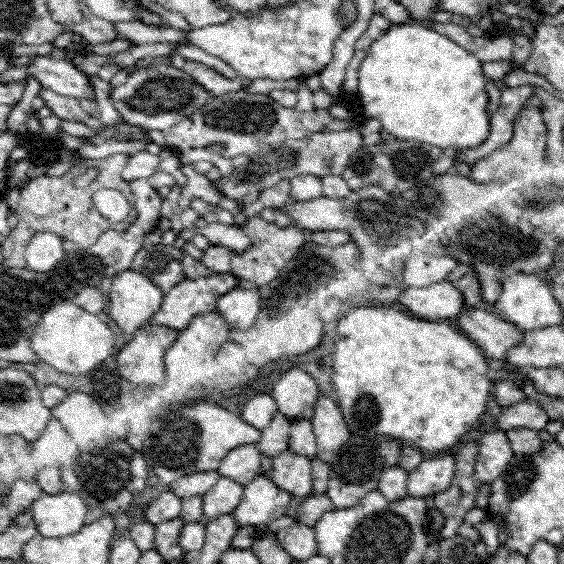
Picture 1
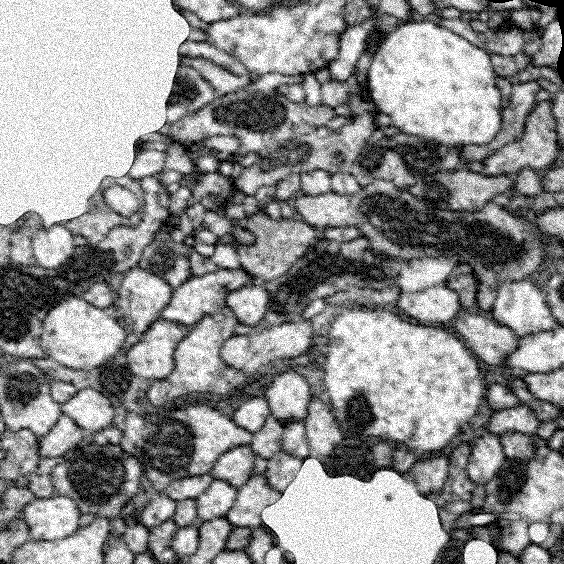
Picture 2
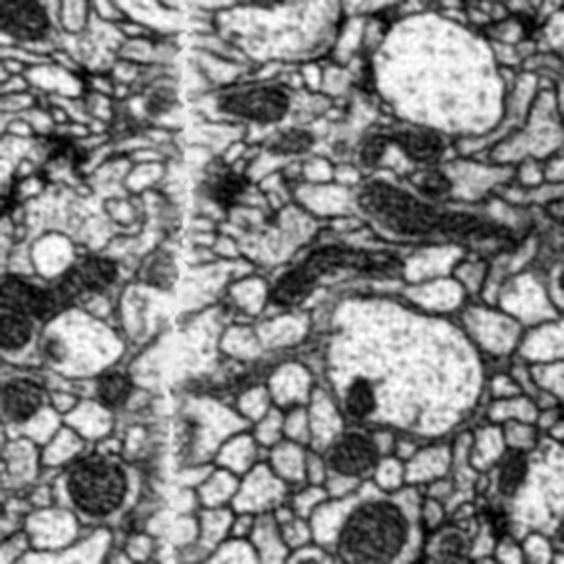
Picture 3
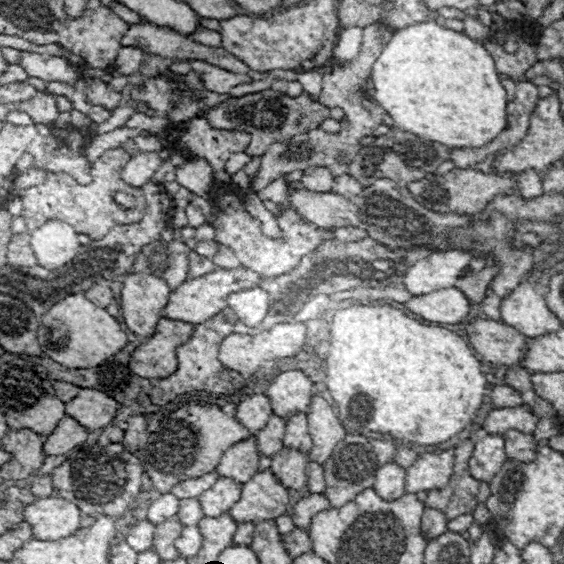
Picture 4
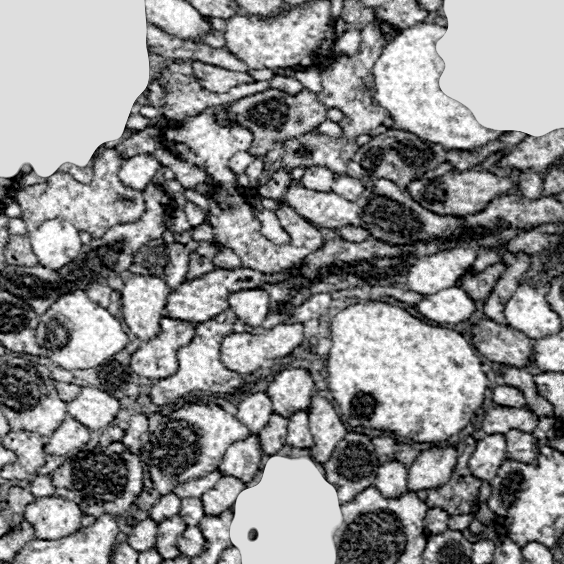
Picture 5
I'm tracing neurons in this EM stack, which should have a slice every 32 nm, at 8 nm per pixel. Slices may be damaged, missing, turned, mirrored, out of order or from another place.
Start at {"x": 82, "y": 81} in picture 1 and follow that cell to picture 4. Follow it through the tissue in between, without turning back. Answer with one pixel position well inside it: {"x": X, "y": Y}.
{"x": 51, "y": 69}

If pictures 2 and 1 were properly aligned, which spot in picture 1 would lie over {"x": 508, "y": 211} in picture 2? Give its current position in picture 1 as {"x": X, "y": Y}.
{"x": 516, "y": 205}

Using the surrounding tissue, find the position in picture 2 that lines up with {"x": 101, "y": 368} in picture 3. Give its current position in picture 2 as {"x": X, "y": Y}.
{"x": 102, "y": 358}

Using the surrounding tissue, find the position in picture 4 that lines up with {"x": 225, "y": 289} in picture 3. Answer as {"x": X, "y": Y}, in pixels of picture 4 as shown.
{"x": 225, "y": 299}

